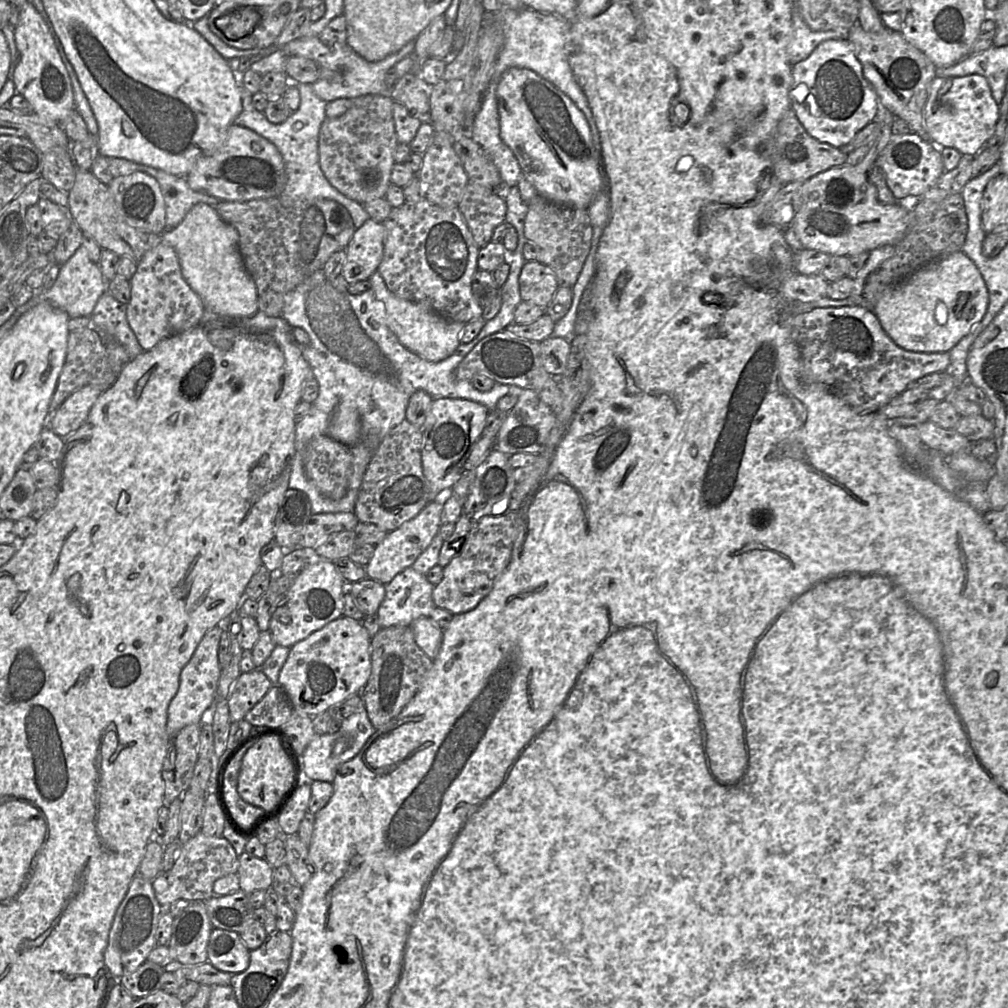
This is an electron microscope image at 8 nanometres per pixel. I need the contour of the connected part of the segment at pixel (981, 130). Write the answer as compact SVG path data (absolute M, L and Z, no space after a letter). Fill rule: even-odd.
M984 76L935 77L930 83L924 124L930 141L936 146L955 148L964 156L976 156L993 135L999 118L999 105Z

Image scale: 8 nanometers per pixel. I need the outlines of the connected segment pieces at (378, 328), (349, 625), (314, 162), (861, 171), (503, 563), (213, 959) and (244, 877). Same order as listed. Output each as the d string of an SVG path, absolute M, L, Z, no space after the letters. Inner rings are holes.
M502 186L499 193L503 195L507 205L505 223L515 228L518 234L517 249L513 252L505 251L505 261L510 265L510 272L506 282L500 287L501 308L494 318L485 323L479 334L472 341L460 343L454 353L444 360L438 362L428 361L403 346L389 327L384 304L376 298L372 288L361 294L353 295L348 291L349 284L341 274L336 278L328 278L322 269L315 271L295 289L283 295L284 306L282 315L268 316L258 310L253 316L230 319L230 322L234 325L290 333L293 341L295 341L291 331L293 327L300 327L309 335L309 344L299 345L299 349L311 368L312 377L318 382L319 392L317 398L311 403L308 413L298 420L295 425L295 455L288 488L301 490L307 494L312 514L353 513L359 492L359 489L348 489L346 495L339 500L326 498L308 480L304 472L304 447L311 438L318 435L327 435L331 415L339 403L347 403L347 406L353 406L358 411L361 420L362 435L372 435L372 441L375 441L375 447L378 447L387 433L406 418L406 407L409 398L417 390L427 392L433 399L460 398L475 401L486 406L489 411L495 410L497 402L510 392L511 387L507 384L496 383L491 390L480 391L472 385L471 381L457 380L455 377L456 368L477 343L490 334L505 330L507 326L513 323L515 310L522 302L519 291L519 276L523 265L526 263L522 253L523 245L529 242L524 236L524 221L528 212L528 204L522 199L518 186L507 189Z
M342 616L294 644L278 680L293 710L314 717L350 696L361 695L371 674L371 640L362 621Z
M237 78L236 84L240 89L242 111L234 124L246 127L274 144L280 152L285 169L285 185L279 198L291 199L329 199L342 204L350 213L356 229L360 228L370 218L364 206L355 200L341 194L325 178L319 164L318 137L320 127L326 118L327 102L320 99L312 90L310 84L296 84L300 94L300 106L280 124L267 120L263 112L256 110L252 103L252 94L244 89L242 78Z
M879 103L874 120L879 124L879 136L859 164L835 166L803 181L801 206L790 226L804 248L830 256L853 256L883 245L895 246L903 238L909 210L880 202L872 182L875 162L891 138L895 116Z
M518 513L484 516L471 522L471 529L460 551L443 567L443 579L432 592L433 602L454 615L476 608L492 591L508 567L518 535Z
M214 928L207 945L207 962L222 972L238 974L249 966L250 950L240 934Z
M244 851L239 856L237 873L240 889L246 894L272 887L274 869L264 858L257 858Z

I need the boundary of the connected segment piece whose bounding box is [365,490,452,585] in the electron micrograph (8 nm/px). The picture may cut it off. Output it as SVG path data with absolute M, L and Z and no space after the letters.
M442 490L417 516L387 533L385 538L376 545L372 558L365 566L366 578L374 579L386 585L396 575L413 565L430 545L442 525L440 520L443 504L452 495L451 492L447 491L450 490Z

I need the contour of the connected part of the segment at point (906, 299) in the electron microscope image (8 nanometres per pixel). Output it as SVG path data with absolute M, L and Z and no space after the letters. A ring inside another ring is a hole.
M957 251L915 271L888 291L873 312L899 347L911 352L949 352L983 319L988 304L988 289L981 273L966 254Z

